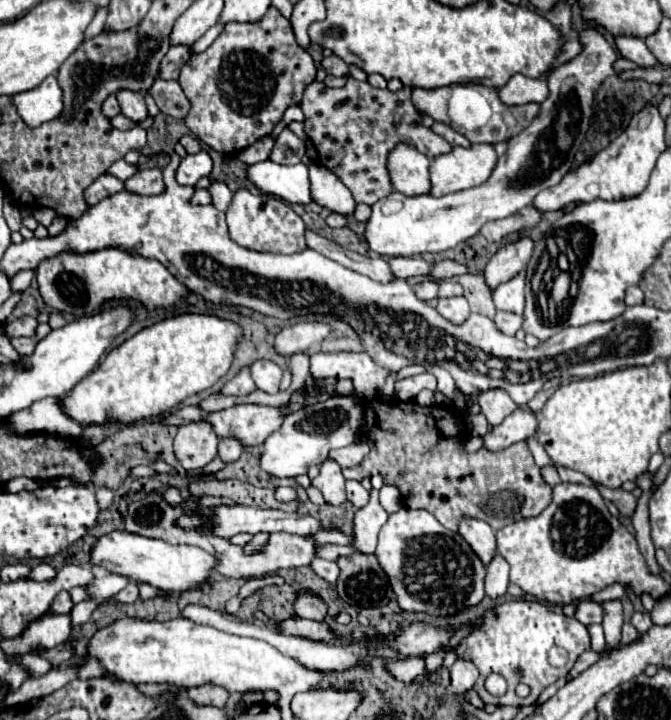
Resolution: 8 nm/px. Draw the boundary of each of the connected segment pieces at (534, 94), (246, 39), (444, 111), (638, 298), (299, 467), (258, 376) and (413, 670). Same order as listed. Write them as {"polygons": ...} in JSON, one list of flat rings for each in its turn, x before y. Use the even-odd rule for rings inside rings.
{"polygons":[[[516,73,498,91,498,97,500,101,504,101,504,105,542,103,548,97,548,85,546,85,546,79,530,79]],[[270,7,264,19,258,23,228,23,224,33,204,53,194,55,182,67,178,83,192,103,192,109,184,121,188,129,210,149,236,155,260,137,272,133,280,123,286,107,298,105,306,85,314,79,316,65,312,57,296,43,290,21,284,19,274,7]],[[440,87,440,89,414,89,412,91,412,103,414,107,424,113,430,115,434,121,442,121,442,123,452,123,448,117,448,99,450,99,452,87]],[[632,285,632,287,626,289,626,297,624,297,626,305,638,305,638,303,642,303,642,299,644,299,644,293,642,293,640,287]],[[354,395,350,397,330,397,308,405,300,411,286,415,280,431,274,431,264,441,264,451,260,465,266,473,274,477,298,477,308,473,310,467,320,467,332,449,350,445,358,433,364,429,364,407]],[[258,359,250,365,250,373,258,389,266,393,278,393,278,387,282,381,282,369,274,361]],[[414,657,414,659,406,659,402,663,388,663,388,671,396,679,408,683,408,681,414,681,426,673,426,663,422,657]]]}

